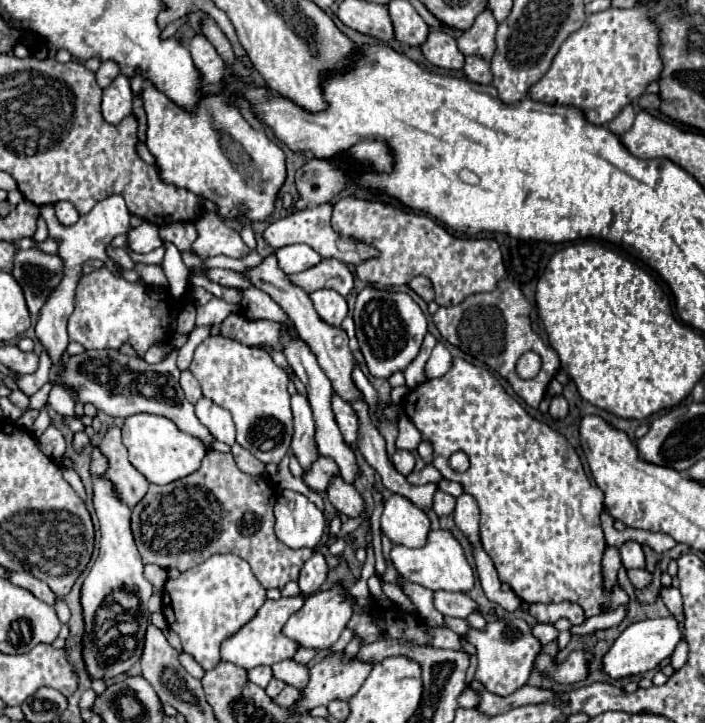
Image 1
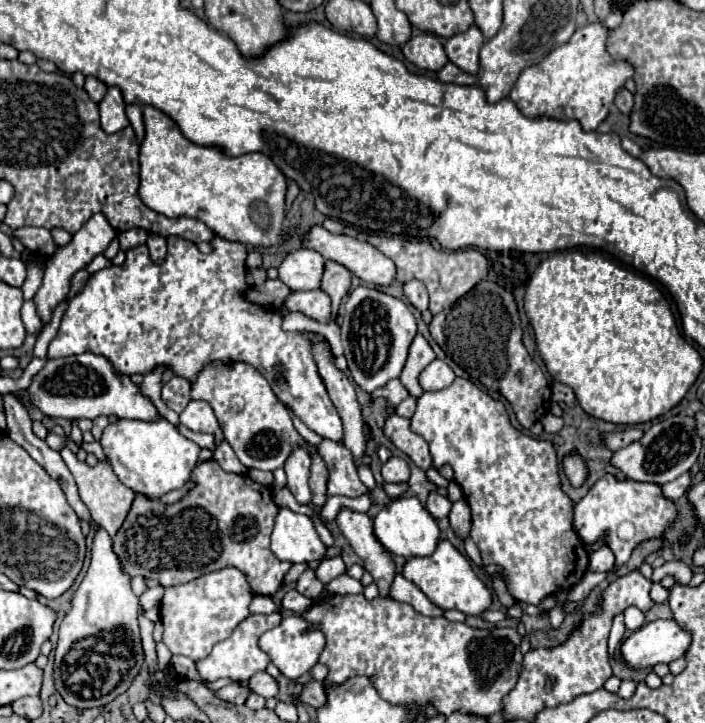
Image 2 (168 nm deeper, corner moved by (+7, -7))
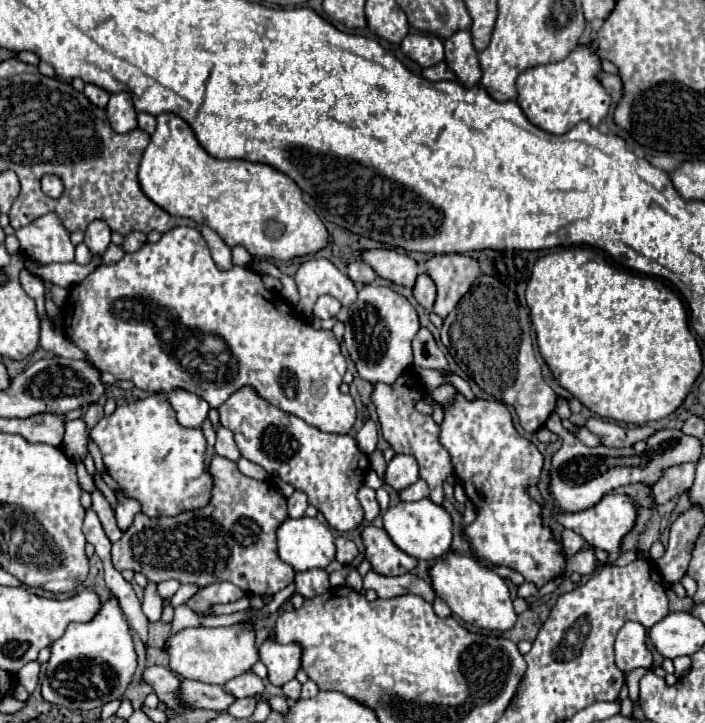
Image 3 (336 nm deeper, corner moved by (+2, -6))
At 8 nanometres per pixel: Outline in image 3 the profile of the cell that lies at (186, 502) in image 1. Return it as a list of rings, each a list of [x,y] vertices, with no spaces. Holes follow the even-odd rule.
[[[215,455],[211,459],[211,475],[215,479],[215,485],[213,485],[211,503],[207,507],[197,511],[185,511],[177,517],[155,517],[155,519],[137,513],[129,531],[111,547],[113,567],[117,571],[131,569],[131,571],[147,573],[147,553],[141,551],[141,543],[149,543],[149,581],[161,583],[167,579],[177,579],[181,583],[195,583],[199,587],[219,581],[231,581],[237,587],[241,587],[245,593],[251,591],[251,595],[265,595],[265,593],[273,595],[285,589],[293,581],[295,571],[279,559],[275,533],[277,527],[287,519],[287,499],[269,483],[245,477],[233,461],[221,455]]]

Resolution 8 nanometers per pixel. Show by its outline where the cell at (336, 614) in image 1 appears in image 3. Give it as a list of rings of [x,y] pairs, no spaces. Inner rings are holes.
[[[265,641],[259,647],[259,659],[267,667],[267,679],[281,687],[295,677],[301,667],[301,647],[299,645],[281,645],[275,641]]]

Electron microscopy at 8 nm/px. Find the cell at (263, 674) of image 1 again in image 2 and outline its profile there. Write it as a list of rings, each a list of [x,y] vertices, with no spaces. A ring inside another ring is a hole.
[[[242,680],[242,682],[232,682],[224,688],[220,688],[216,694],[218,694],[218,698],[228,700],[232,704],[244,704],[246,698],[252,694],[252,690],[248,688],[248,680]]]

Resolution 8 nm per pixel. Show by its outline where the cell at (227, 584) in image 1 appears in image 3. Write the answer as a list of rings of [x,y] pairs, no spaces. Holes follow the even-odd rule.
[[[221,581],[221,583],[213,583],[213,585],[207,585],[203,587],[195,597],[191,597],[187,601],[187,605],[201,613],[201,615],[207,615],[207,609],[213,605],[213,603],[233,603],[241,597],[245,597],[247,593],[241,591],[235,583],[229,583],[229,581]]]

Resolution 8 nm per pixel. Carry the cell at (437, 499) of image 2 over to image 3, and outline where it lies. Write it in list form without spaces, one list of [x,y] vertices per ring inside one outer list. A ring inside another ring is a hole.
[[[405,371],[405,375],[399,375],[393,385],[375,383],[371,401],[377,409],[377,417],[381,423],[383,439],[393,447],[395,453],[409,453],[417,459],[421,479],[427,481],[431,495],[429,499],[437,505],[443,503],[443,481],[453,473],[451,457],[445,451],[445,447],[439,443],[439,425],[429,415],[423,415],[415,409],[415,403],[421,401],[427,395],[421,381],[417,381],[417,375],[411,371]]]

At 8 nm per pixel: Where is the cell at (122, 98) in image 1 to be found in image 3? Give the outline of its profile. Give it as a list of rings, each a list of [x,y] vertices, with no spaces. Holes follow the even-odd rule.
[[[115,93],[105,107],[107,119],[117,133],[129,133],[137,127],[137,113],[133,109],[133,99],[129,93]]]

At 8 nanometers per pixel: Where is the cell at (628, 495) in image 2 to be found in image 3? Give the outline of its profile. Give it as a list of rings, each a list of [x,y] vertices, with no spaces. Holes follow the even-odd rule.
[[[609,493],[605,495],[595,507],[589,507],[585,511],[579,513],[555,513],[557,523],[561,523],[567,529],[573,529],[577,535],[581,535],[591,547],[595,549],[603,549],[607,553],[617,553],[619,551],[619,541],[623,539],[623,535],[633,527],[635,523],[635,507],[631,503],[631,499],[627,495],[617,495],[617,493]]]

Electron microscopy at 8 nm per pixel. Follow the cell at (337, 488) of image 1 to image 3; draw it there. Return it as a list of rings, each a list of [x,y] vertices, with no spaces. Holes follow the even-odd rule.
[[[367,525],[363,529],[363,543],[365,543],[365,559],[373,565],[373,571],[381,575],[403,575],[417,567],[417,559],[403,553],[387,535],[385,529],[377,529]]]

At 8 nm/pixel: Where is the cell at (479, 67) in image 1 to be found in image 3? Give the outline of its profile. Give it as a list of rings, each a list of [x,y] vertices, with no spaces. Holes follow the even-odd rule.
[[[441,61],[441,63],[437,63],[437,65],[433,65],[433,67],[427,67],[427,69],[423,69],[421,71],[421,75],[425,77],[425,79],[429,79],[429,81],[455,81],[455,73]]]

